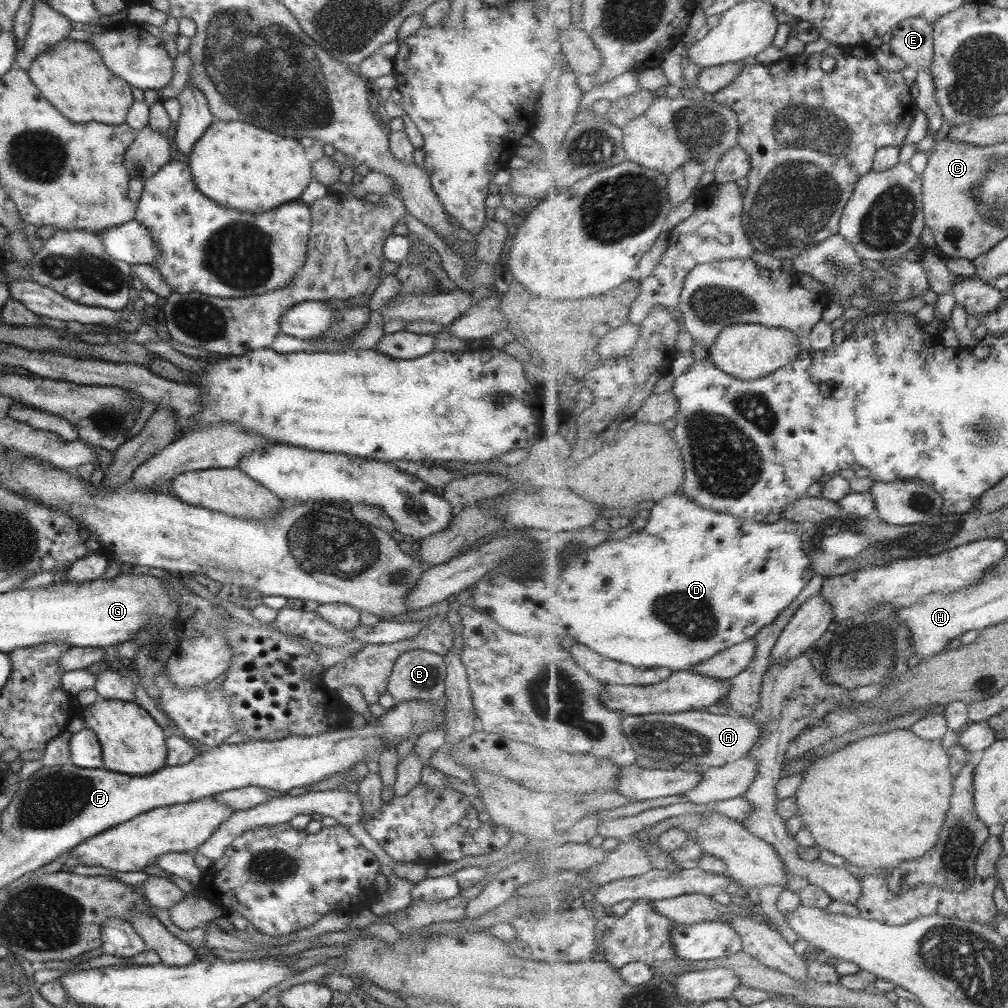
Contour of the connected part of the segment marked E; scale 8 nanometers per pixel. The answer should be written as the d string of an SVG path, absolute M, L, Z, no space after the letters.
M921 17L902 20L892 32L891 52L915 70L932 72L934 25Z

